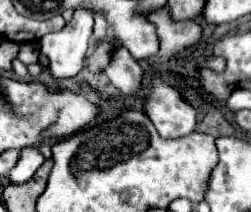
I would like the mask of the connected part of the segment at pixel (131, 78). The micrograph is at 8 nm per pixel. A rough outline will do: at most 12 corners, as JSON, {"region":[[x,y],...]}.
{"region":[[116,49],[104,69],[126,95],[140,89],[144,71],[124,49]]}

